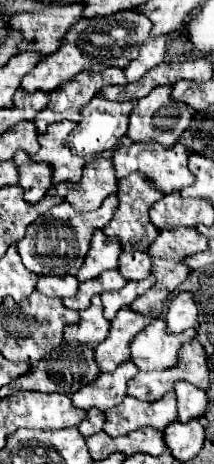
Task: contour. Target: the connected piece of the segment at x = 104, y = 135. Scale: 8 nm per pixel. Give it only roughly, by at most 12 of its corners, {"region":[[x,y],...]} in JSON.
{"region":[[97,94],[69,134],[85,160],[113,150],[127,134],[135,102]]}

